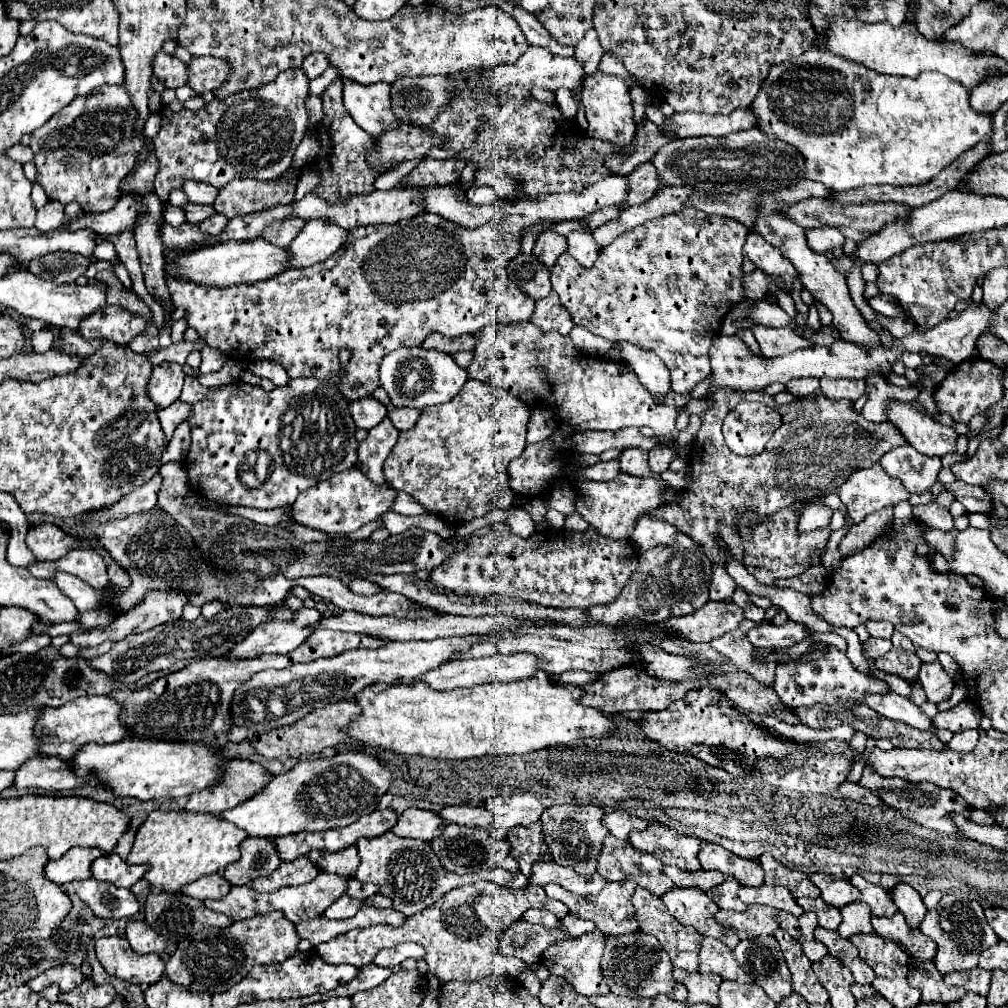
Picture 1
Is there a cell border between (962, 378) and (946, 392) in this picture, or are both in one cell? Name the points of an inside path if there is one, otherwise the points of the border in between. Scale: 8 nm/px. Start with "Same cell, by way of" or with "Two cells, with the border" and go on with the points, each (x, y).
Same cell, by way of (953, 385)

